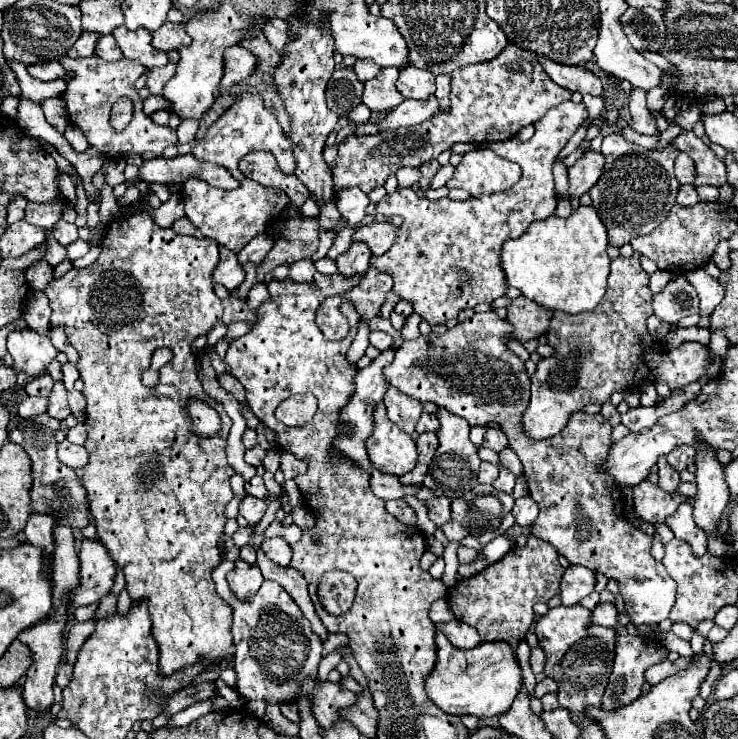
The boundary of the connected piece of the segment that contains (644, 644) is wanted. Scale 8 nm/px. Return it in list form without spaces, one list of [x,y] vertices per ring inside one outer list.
[[[615,635],[615,659],[613,659],[613,673],[609,677],[605,695],[603,695],[603,707],[605,709],[617,709],[623,705],[629,705],[635,697],[641,695],[643,683],[645,683],[645,669],[649,669],[655,663],[661,663],[667,659],[669,649],[655,639],[653,643],[649,643],[645,637],[641,635]]]

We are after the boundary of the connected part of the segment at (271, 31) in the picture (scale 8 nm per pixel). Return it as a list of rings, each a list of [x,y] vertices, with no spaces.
[[[271,19],[265,27],[263,27],[263,35],[267,37],[267,41],[271,43],[273,49],[277,49],[281,55],[285,53],[287,45],[289,45],[289,25],[283,19]]]

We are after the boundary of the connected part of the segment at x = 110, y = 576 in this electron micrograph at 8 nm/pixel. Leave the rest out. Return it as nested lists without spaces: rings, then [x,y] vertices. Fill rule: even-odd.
[[[83,539],[79,549],[81,559],[81,585],[75,589],[71,597],[71,607],[81,607],[89,603],[97,603],[101,597],[105,597],[115,581],[115,563],[109,555],[109,551],[103,547],[101,541],[95,539]]]

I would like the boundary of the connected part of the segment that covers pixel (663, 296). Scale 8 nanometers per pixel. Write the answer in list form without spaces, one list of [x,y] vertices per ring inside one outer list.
[[[677,275],[675,281],[669,281],[665,289],[653,297],[653,311],[659,319],[676,324],[687,315],[699,313],[699,298],[685,277]]]

